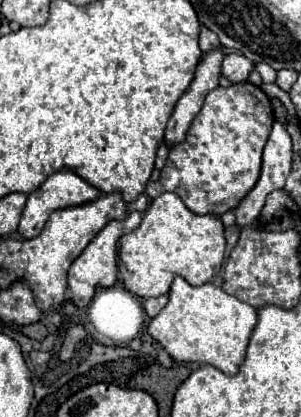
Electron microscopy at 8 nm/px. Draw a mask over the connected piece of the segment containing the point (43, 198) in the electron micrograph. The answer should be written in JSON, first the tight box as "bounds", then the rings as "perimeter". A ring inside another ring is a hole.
{"bounds":[19,171,101,239],"perimeter":[[[57,171],[57,173],[49,175],[47,181],[41,187],[37,187],[33,193],[29,193],[29,197],[27,197],[27,205],[23,209],[21,223],[19,223],[21,237],[25,237],[25,239],[37,237],[53,211],[65,209],[65,207],[77,207],[77,205],[95,201],[99,195],[101,195],[101,191],[97,191],[95,187],[91,187],[85,179],[81,179],[79,175],[75,175],[73,171]]]}

